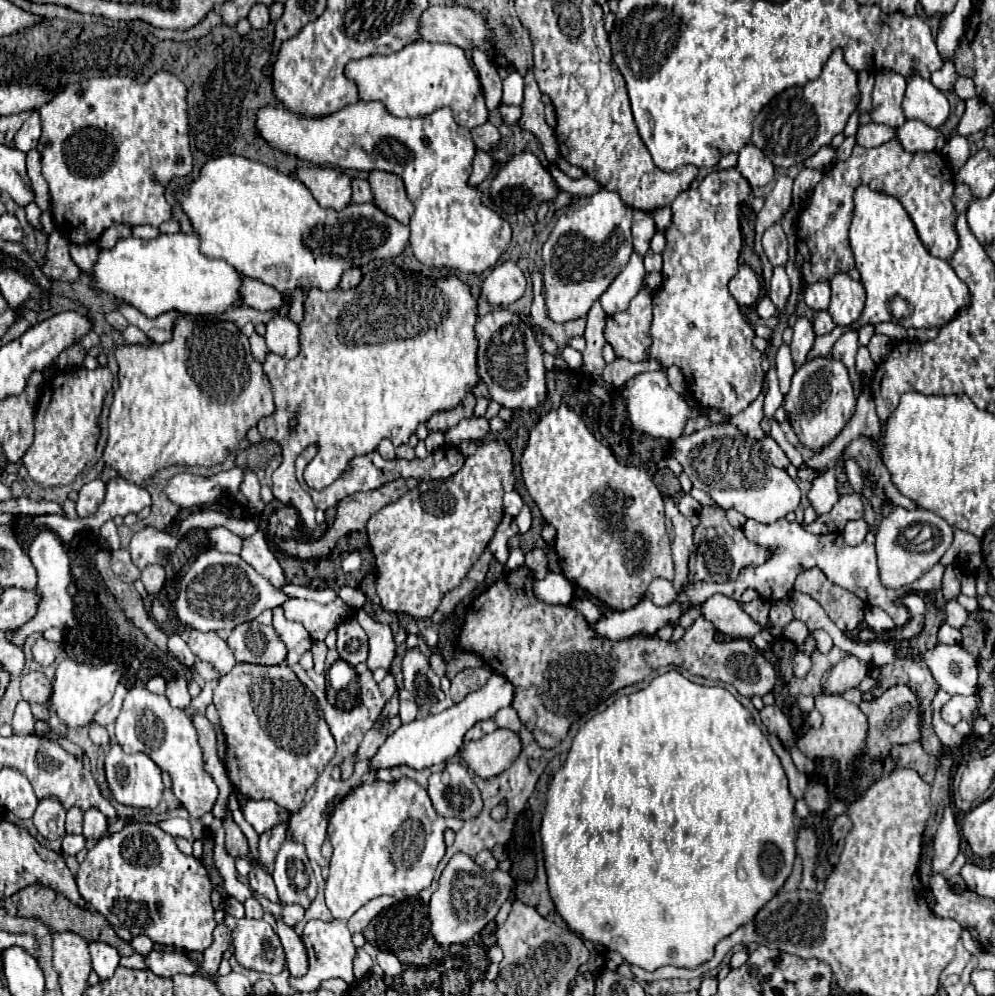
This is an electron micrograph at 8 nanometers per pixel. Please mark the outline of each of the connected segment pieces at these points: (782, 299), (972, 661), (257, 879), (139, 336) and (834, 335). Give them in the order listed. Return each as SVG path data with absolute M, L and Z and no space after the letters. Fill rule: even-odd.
M775 267L771 287L769 287L769 297L771 297L773 305L779 311L783 311L787 301L789 301L789 295L791 295L791 283L789 283L789 277L785 273L785 267Z
M937 643L933 649L915 655L915 661L923 661L937 685L951 695L975 695L979 683L977 659L961 645Z
M253 867L253 871L249 873L249 885L255 893L267 897L269 901L281 905L279 901L279 895L277 895L277 889L275 889L275 883L271 879L271 875L267 871L263 871L261 867Z
M129 325L121 335L125 337L127 343L141 343L141 345L149 345L151 343L151 339L143 331L139 331L137 327L133 327L133 325Z
M835 327L829 335L817 337L817 339L815 339L815 345L813 345L813 349L811 349L811 353L809 353L809 357L807 357L807 359L829 355L829 351L831 351L831 347L833 347L835 339L839 339L843 333L845 333L845 329L843 329L843 327Z

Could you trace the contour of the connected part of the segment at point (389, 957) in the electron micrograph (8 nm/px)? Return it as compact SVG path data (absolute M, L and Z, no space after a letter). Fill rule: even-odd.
M387 951L377 953L377 963L383 969L385 977L397 977L403 971L403 965L399 963L399 959L393 953L387 953Z

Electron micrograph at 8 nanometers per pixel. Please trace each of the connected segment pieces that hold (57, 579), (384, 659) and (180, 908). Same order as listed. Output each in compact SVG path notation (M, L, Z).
M43 529L35 537L31 547L27 549L27 555L33 561L33 567L37 573L37 591L41 593L41 605L39 605L33 621L27 621L25 625L21 625L21 629L13 629L13 633L9 635L9 641L13 641L13 645L21 645L21 647L25 645L25 639L33 633L41 633L49 627L55 627L63 630L62 633L65 634L75 625L74 602L67 593L67 588L72 582L72 575L66 546L53 531Z
M357 611L357 621L369 637L377 637L377 641L369 641L367 667L369 669L377 669L377 667L389 669L391 661L395 657L395 641L393 641L391 627L385 625L385 623L375 621L365 611Z
M133 823L123 827L123 831L97 841L79 867L77 887L81 897L95 911L105 915L113 927L129 929L131 935L147 935L153 943L173 945L181 951L205 951L213 941L213 929L217 927L211 905L213 885L203 863L193 855L183 855L177 849L175 839L153 823Z

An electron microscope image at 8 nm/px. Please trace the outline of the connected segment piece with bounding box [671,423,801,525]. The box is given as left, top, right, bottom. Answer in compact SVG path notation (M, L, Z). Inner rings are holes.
M729 423L709 425L689 437L679 437L673 443L671 453L689 475L693 487L709 493L711 499L725 511L735 509L747 519L769 525L785 517L789 511L795 511L799 505L801 493L795 481L783 469L773 467L759 441L745 437Z

